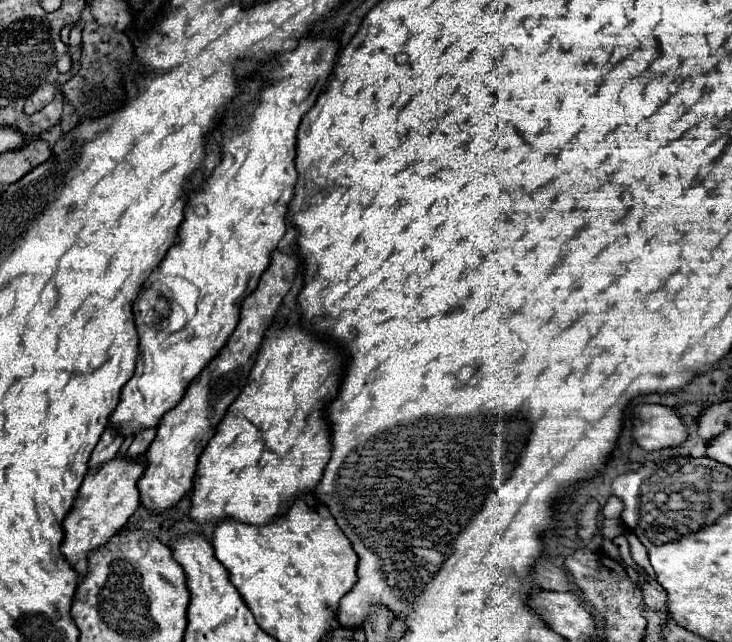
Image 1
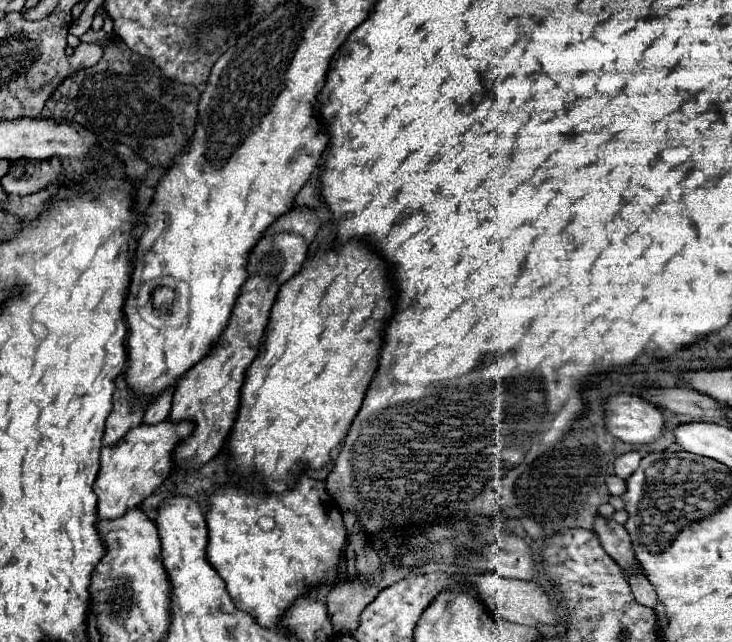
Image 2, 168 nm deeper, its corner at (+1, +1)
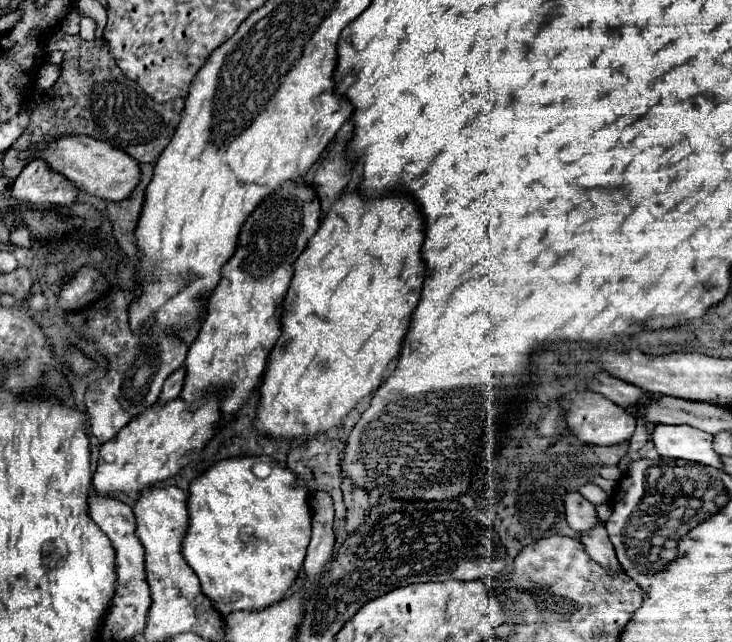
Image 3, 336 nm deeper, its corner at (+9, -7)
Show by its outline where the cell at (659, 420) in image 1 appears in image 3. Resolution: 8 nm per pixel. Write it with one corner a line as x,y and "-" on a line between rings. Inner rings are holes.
572,392
568,394
570,402
568,402
568,426
570,432
586,444
594,444
594,446
616,446
622,444
626,440
630,440
630,436
636,430
636,418
622,406
614,404
612,400
608,400
606,396
598,394
598,392

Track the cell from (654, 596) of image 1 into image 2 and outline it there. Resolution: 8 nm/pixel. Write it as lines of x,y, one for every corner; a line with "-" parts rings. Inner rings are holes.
596,514
594,518
594,532
602,544
602,548
606,550
606,554
610,558
614,558
622,568
632,568
638,566
634,552
632,552
632,542
628,532
624,530
624,526
620,526
614,520
606,520
600,514

